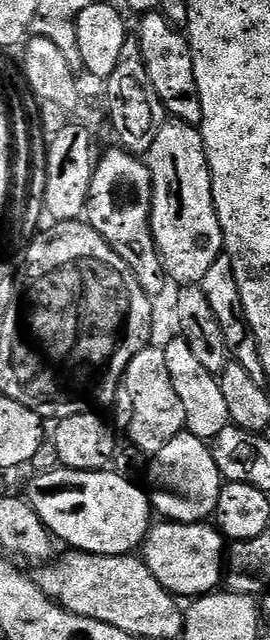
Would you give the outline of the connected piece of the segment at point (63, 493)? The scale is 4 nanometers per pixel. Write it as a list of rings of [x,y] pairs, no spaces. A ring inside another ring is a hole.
[[[58,466],[52,472],[42,472],[33,476],[33,485],[29,488],[27,499],[50,533],[60,543],[62,540],[63,543],[69,544],[65,546],[70,549],[90,552],[96,556],[128,556],[136,553],[144,545],[151,521],[154,519],[152,516],[155,516],[155,509],[151,503],[150,493],[144,492],[146,489],[142,485],[134,484],[120,471],[113,471],[80,472],[74,468]]]

